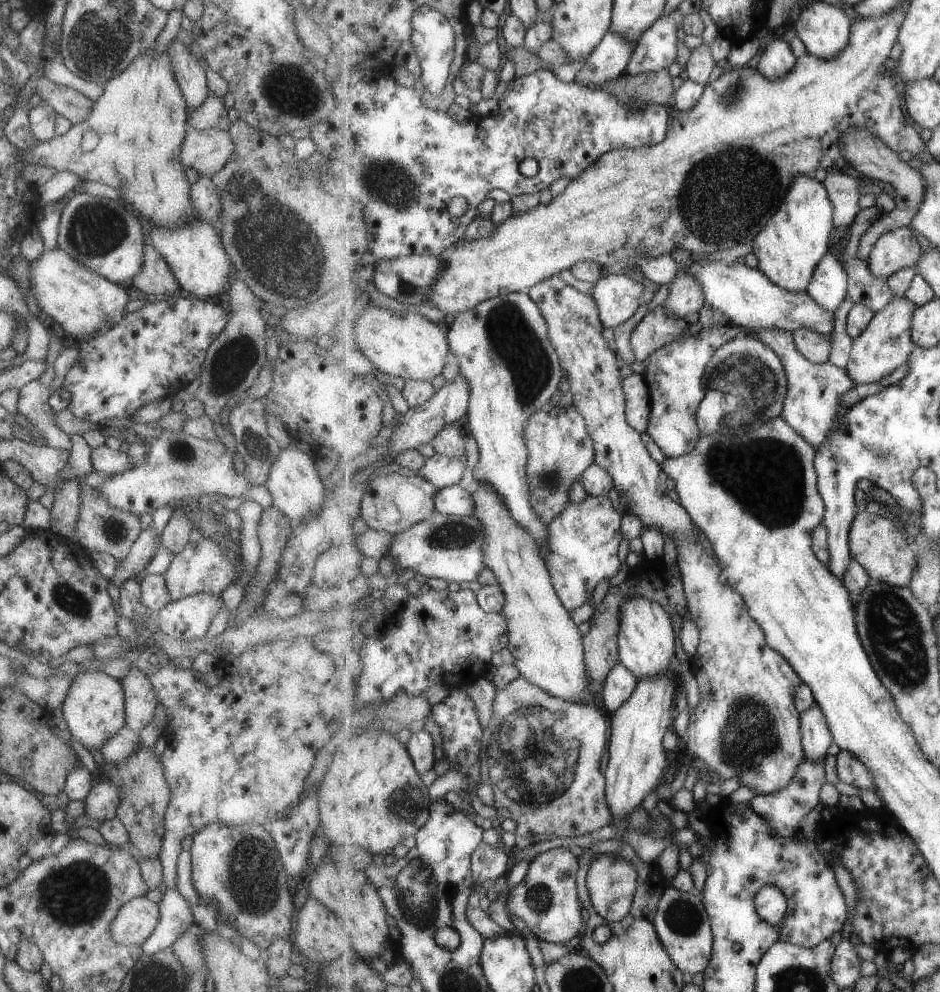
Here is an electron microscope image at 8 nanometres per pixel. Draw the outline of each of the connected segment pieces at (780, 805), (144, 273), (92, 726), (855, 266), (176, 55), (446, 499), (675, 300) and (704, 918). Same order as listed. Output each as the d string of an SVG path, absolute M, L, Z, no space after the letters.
M807 758L801 762L800 769L797 770L797 776L793 778L793 782L789 786L785 786L783 790L767 795L755 795L749 802L749 806L763 818L767 818L769 826L781 836L781 838L789 838L795 836L801 830L803 818L819 804L819 790L825 784L829 772L825 770L825 760L823 762L809 762Z
M149 242L145 243L143 258L141 258L141 270L131 279L132 289L141 290L145 294L157 296L172 296L179 293L179 286L176 278L161 254L153 250Z
M99 671L78 672L72 677L62 702L62 715L71 736L87 750L97 750L124 722L124 694L120 680Z
M843 236L841 248L834 254L835 257L843 262L845 270L849 274L848 297L855 304L868 306L874 313L877 313L898 296L895 296L893 288L889 288L888 279L875 278L875 274L869 268L867 258L861 258L859 254L853 256L851 260L843 258L845 250L847 250L847 244L849 244L849 238L851 236Z
M173 38L167 46L169 66L173 78L182 92L188 108L197 108L205 98L208 89L205 85L205 70L201 68L189 47L185 47L181 40Z
M458 483L442 488L435 496L436 509L446 515L471 517L476 506L472 494L472 488L465 490Z
M681 271L668 288L669 295L663 305L677 318L685 318L691 312L699 313L705 306L705 290L689 272Z
M669 885L657 907L655 926L661 942L682 971L694 975L708 969L714 949L712 918L705 908L704 899L696 891L683 892Z

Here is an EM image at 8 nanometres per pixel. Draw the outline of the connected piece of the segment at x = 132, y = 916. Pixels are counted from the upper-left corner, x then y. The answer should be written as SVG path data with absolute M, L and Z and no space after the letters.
M145 895L125 902L109 924L113 942L123 946L141 946L159 922L158 906Z

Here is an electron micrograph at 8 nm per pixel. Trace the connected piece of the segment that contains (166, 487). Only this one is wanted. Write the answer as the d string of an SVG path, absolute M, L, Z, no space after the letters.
M163 429L157 438L147 441L147 454L141 466L116 475L109 475L103 486L97 486L101 498L127 514L152 514L157 508L184 499L196 500L203 494L217 494L257 502L261 508L272 504L265 486L251 486L232 467L233 454L218 440L201 440L183 430Z

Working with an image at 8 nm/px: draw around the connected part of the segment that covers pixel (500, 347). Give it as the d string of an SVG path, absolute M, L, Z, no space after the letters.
M528 291L516 292L480 302L475 308L455 316L450 324L448 342L450 350L458 359L459 372L469 380L471 388L468 408L467 434L471 435L479 450L479 458L474 468L474 481L487 484L505 498L505 506L513 512L513 518L533 534L541 553L545 553L545 544L549 540L549 527L540 514L533 508L531 484L529 484L529 449L525 440L525 426L543 405L549 403L564 380L563 366L557 348L549 338L549 324L540 306L531 298Z

